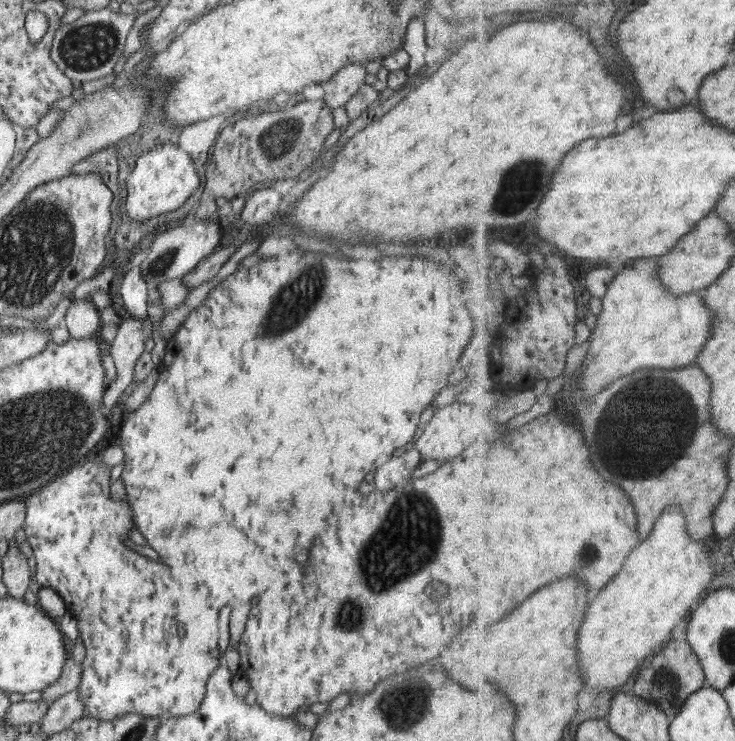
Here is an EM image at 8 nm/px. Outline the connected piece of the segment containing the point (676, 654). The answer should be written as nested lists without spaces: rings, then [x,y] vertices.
[[[672,640],[657,652],[646,665],[633,690],[650,702],[660,706],[672,718],[677,717],[685,708],[689,698],[709,684],[707,672],[700,655],[689,640]]]

